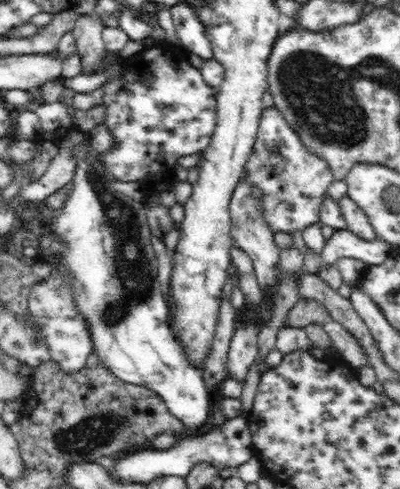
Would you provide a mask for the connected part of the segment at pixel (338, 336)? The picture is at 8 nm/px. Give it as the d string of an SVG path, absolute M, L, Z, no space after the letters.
M332 320L322 326L331 337L332 345L340 350L340 356L344 357L344 360L348 361L352 367L358 369L362 365L368 365L368 358L364 348L341 323Z

